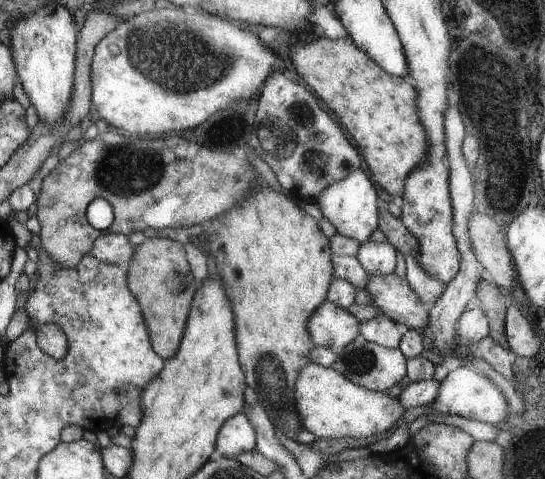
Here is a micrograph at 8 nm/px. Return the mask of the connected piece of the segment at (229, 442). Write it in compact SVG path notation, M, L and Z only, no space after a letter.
M243 411L230 416L216 438L217 454L231 458L255 447L256 435L252 423Z

